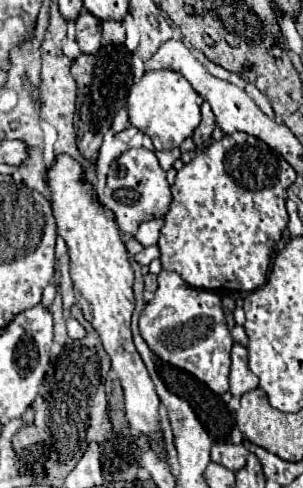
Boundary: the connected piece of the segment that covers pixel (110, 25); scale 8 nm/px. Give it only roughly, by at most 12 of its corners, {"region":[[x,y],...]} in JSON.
{"region":[[103,21],[103,39],[123,45],[121,21]]}

